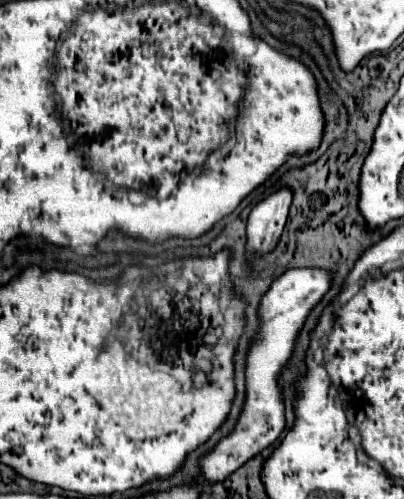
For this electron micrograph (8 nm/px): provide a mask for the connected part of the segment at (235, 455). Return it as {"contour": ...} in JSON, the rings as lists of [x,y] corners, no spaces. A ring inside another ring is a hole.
{"contour":[[[294,268],[286,270],[278,276],[266,296],[260,302],[260,330],[254,346],[246,358],[246,404],[240,414],[236,430],[220,440],[206,456],[200,466],[210,482],[220,482],[236,468],[240,468],[246,460],[260,454],[266,446],[270,446],[286,428],[284,416],[284,400],[282,388],[276,384],[278,376],[284,372],[288,360],[294,354],[296,338],[304,328],[304,322],[312,308],[322,300],[322,296],[330,290],[332,272],[324,272],[324,268]]]}

